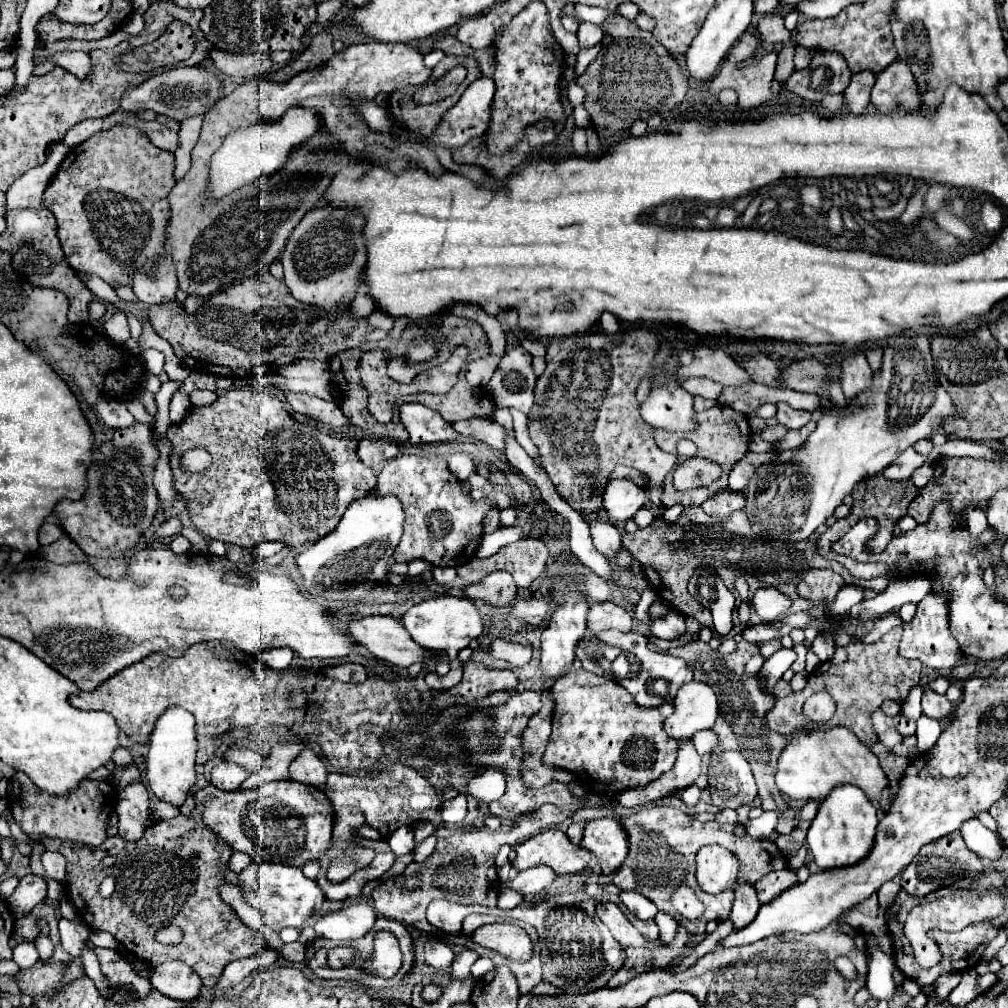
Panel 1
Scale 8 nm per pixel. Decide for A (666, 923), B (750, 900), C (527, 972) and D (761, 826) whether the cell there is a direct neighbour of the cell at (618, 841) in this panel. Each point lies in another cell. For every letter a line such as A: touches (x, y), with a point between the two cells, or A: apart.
A: apart
B: apart
C: apart
D: apart

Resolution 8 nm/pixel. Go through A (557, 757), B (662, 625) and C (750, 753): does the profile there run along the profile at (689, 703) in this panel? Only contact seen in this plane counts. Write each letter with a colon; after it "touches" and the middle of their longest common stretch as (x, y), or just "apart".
A: touches (672, 736)
B: apart
C: touches (712, 688)

